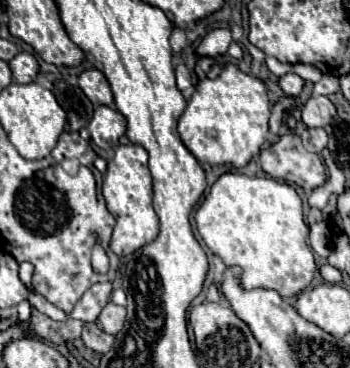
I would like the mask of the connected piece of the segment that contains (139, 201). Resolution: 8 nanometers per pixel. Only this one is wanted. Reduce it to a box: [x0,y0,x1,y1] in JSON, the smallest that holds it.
[103,145,159,255]

